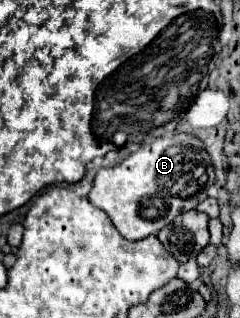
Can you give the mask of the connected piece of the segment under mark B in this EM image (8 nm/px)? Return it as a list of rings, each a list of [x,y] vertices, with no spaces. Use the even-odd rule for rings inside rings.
[[[175,134],[139,148],[115,168],[101,168],[87,198],[109,214],[115,228],[127,240],[141,240],[171,224],[177,214],[193,210],[203,202],[213,182],[213,164],[201,140],[189,134]]]

